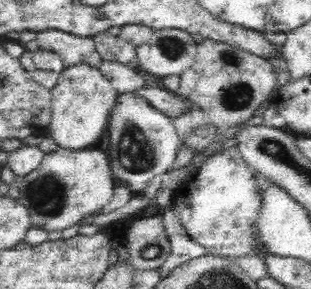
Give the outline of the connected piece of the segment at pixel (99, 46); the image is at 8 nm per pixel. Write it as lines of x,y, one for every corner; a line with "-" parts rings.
102,32
93,37
94,51
101,57
102,61
108,63
118,63
129,67
131,71
143,77
145,81
156,85
160,89
166,90
168,93
181,97
177,92
171,92
168,87
164,86
162,78
141,69
140,62
136,53
136,48
129,41
123,41
120,36
112,36
108,32

